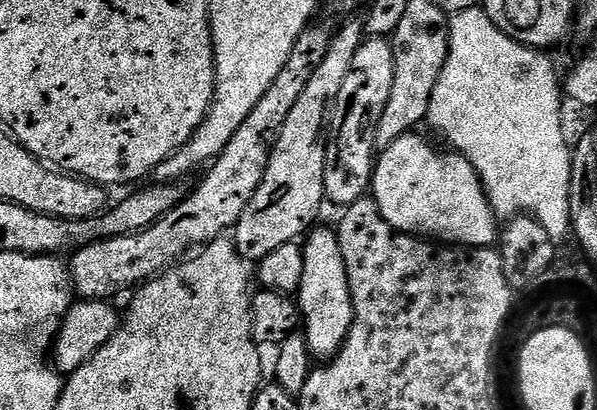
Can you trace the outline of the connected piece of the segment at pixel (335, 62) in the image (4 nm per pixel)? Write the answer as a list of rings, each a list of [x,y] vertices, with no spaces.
[[[361,17],[344,23],[339,30],[335,29],[324,60],[320,62],[319,67],[315,68],[314,73],[309,77],[308,84],[305,85],[304,92],[297,97],[292,112],[288,113],[288,118],[275,141],[263,180],[232,230],[232,241],[238,249],[238,255],[245,258],[247,263],[257,264],[264,256],[268,256],[268,252],[276,252],[276,248],[289,242],[298,242],[317,223],[314,221],[317,220],[318,213],[322,210],[322,202],[327,201],[324,188],[324,168],[326,167],[326,140],[330,129],[330,115],[340,96],[340,88],[344,88],[348,68],[352,68],[352,60],[356,60],[356,52],[360,52],[367,37],[366,24]]]

